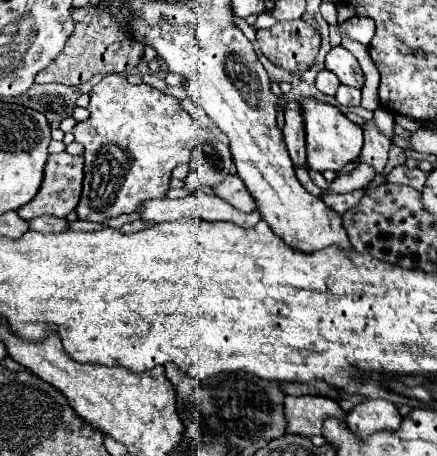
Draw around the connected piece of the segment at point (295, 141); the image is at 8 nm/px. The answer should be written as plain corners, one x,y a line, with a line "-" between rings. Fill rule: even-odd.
288,103
286,111
286,125
282,129
284,133
284,143
288,147
290,159
294,161
296,167
306,167
306,147
304,147
304,121
300,115
300,105
298,103

